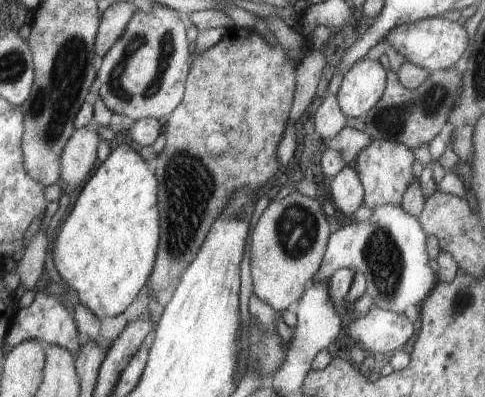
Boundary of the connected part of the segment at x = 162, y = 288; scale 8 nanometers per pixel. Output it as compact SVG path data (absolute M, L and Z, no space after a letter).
M239 27L226 29L218 43L194 57L182 101L165 124L166 146L154 160L162 233L156 261L147 281L150 296L154 294L162 300L176 289L179 277L194 261L204 237L234 192L257 191L278 171L277 147L289 121L298 64L284 53L280 43L272 47L256 29Z

